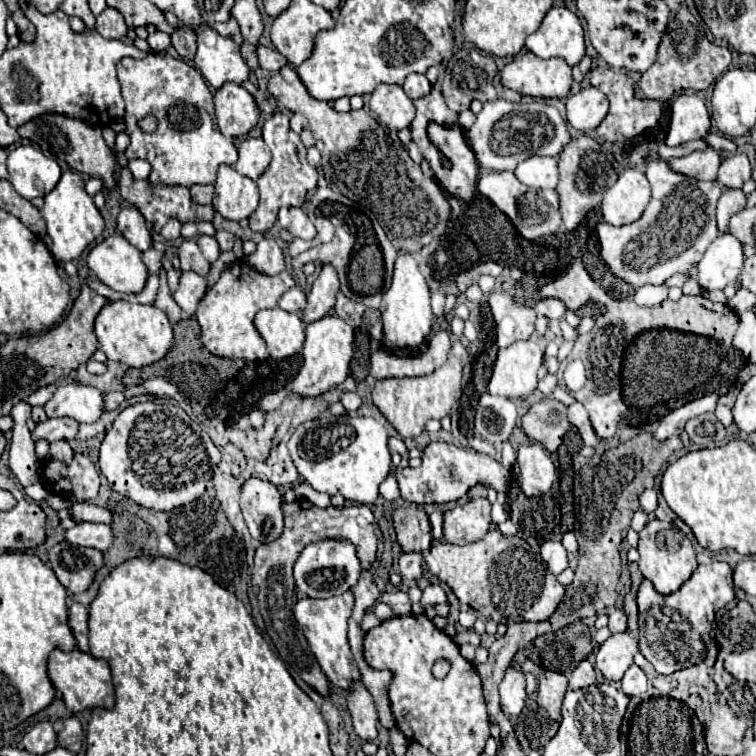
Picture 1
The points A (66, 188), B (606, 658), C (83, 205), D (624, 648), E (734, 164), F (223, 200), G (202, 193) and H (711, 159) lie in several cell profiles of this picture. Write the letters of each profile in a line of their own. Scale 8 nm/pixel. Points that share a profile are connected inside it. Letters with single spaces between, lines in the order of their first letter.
A C
B D
E
F
G
H

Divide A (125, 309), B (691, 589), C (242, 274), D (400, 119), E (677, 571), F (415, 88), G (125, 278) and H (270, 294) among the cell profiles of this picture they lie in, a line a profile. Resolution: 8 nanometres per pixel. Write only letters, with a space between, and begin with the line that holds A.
A
B
C H
D
E
F
G

